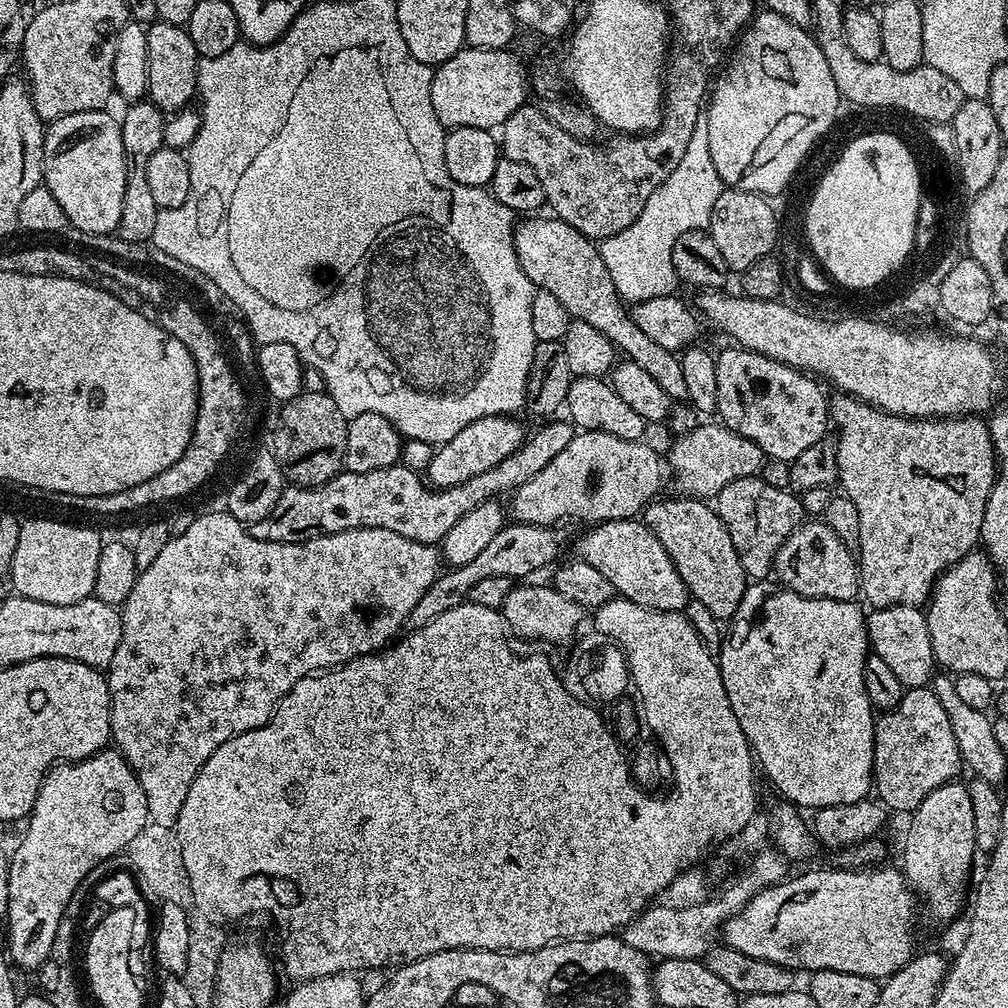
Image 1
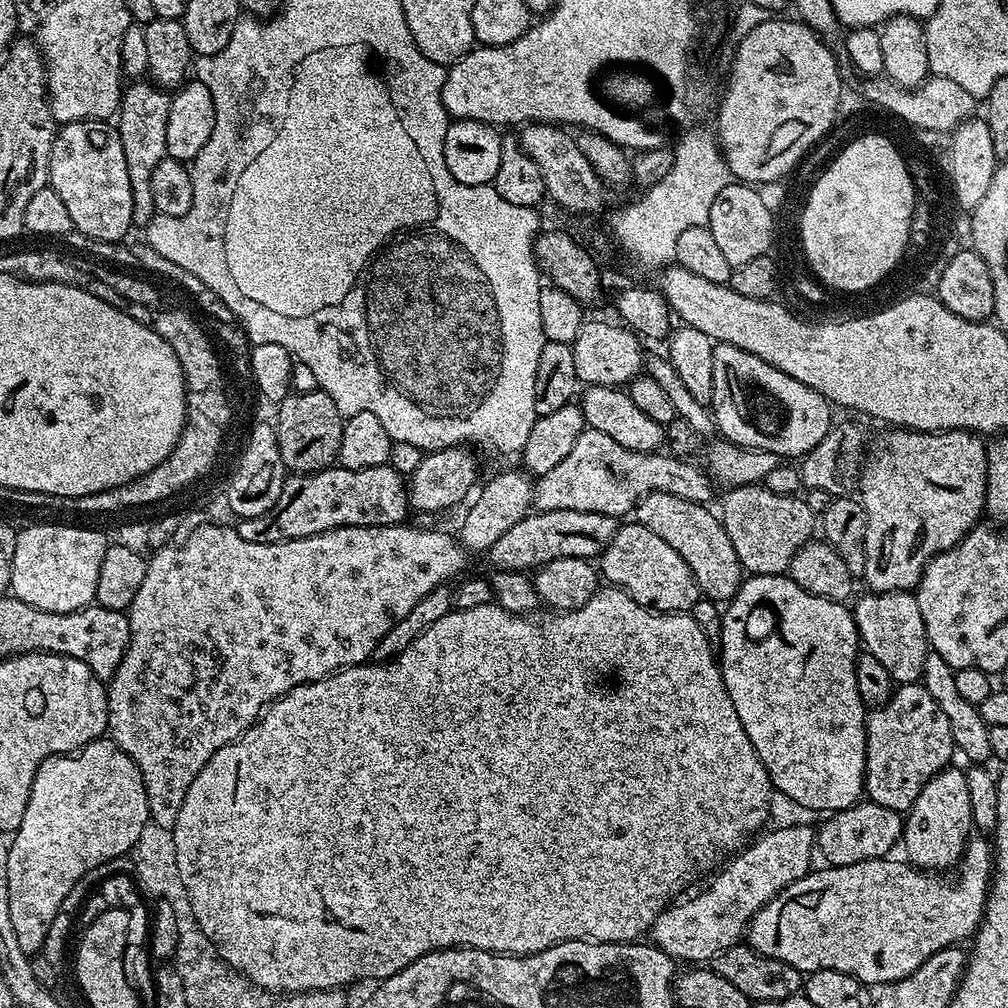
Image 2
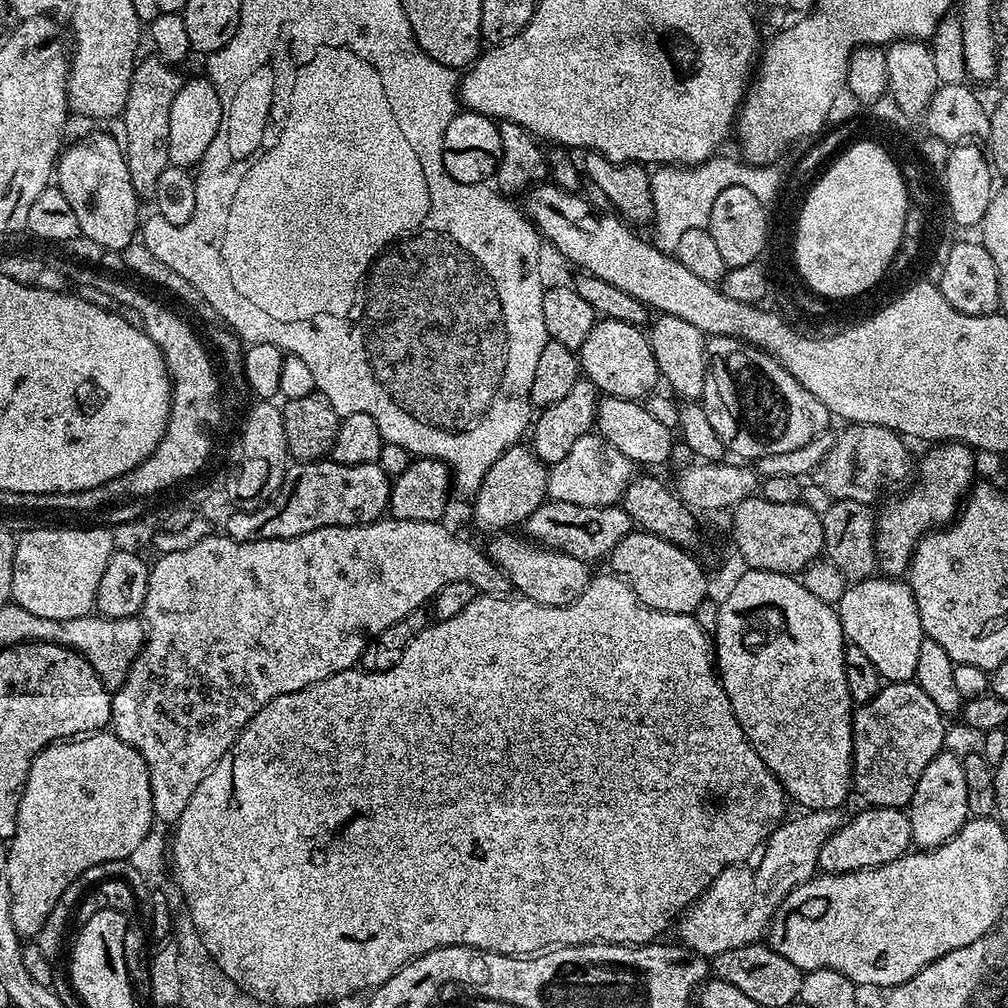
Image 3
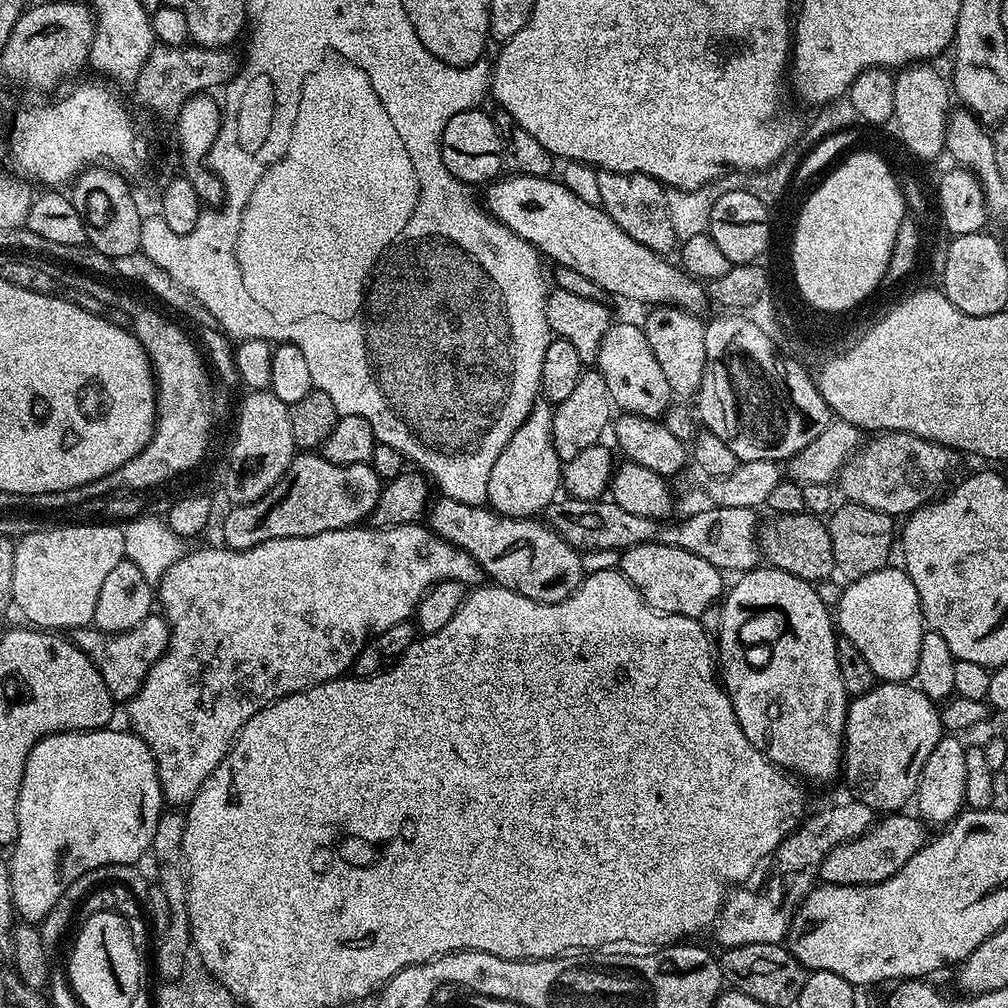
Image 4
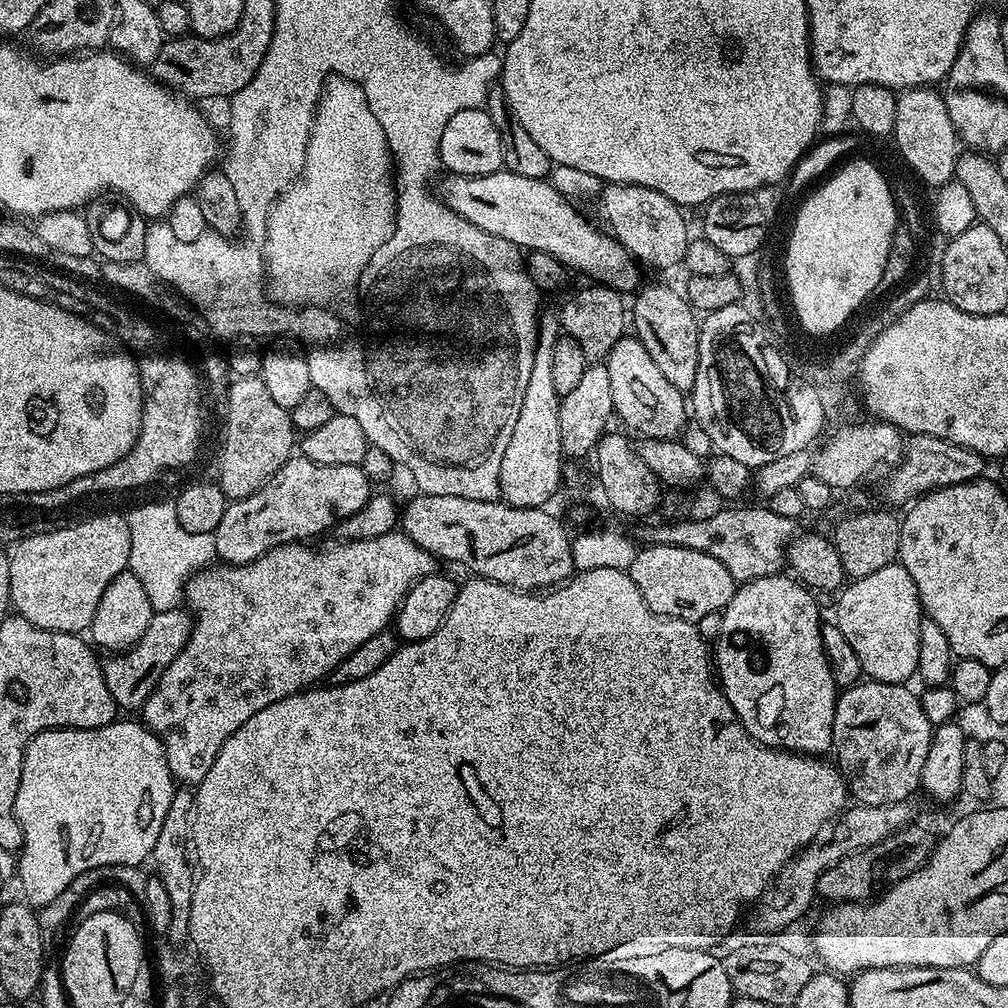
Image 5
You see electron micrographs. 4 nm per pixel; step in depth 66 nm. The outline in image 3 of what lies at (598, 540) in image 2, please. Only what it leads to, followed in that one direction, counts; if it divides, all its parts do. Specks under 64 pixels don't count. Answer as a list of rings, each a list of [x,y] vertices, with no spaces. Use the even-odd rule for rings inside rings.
[[[548,498],[530,518],[525,520],[522,525],[523,535],[529,540],[537,543],[542,548],[553,548],[562,554],[570,554],[570,558],[578,558],[585,562],[600,560],[611,557],[614,546],[622,542],[622,538],[634,530],[634,525],[630,514],[620,504],[611,504],[610,506],[574,506],[574,502],[558,502]]]

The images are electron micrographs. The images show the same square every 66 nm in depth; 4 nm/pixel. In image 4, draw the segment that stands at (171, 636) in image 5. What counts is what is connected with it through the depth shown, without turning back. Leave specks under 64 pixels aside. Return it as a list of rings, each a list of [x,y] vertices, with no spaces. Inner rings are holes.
[[[153,614],[129,632],[102,632],[95,626],[89,626],[71,629],[70,639],[96,663],[97,670],[102,674],[102,682],[106,682],[106,690],[110,690],[113,701],[127,702],[138,694],[146,674],[167,650],[168,633],[167,620],[163,615]]]

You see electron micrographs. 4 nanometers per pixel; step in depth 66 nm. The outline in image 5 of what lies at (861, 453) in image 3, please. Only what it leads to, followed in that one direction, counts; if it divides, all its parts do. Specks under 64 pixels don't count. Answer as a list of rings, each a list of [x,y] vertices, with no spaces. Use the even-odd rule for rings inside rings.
[[[912,434],[907,437],[903,445],[903,456],[898,466],[891,469],[892,477],[884,488],[884,496],[892,504],[908,506],[936,488],[981,479],[985,475],[984,464],[986,464],[985,457],[966,446],[958,446],[942,438]]]

